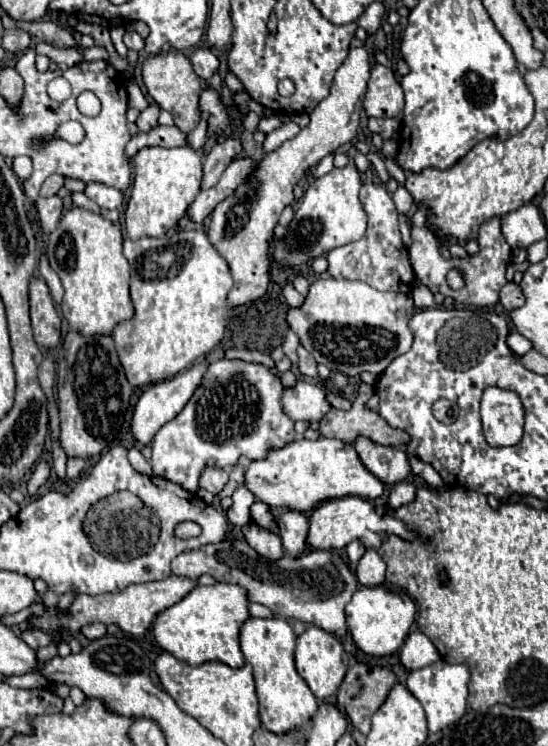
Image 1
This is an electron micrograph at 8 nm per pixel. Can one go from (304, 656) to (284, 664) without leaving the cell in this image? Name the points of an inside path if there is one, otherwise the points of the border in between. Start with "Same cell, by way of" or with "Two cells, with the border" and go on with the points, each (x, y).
Two cells, with the border (298, 637), (294, 651), (297, 672), (307, 682), (307, 686), (313, 691), (318, 703), (320, 703)

